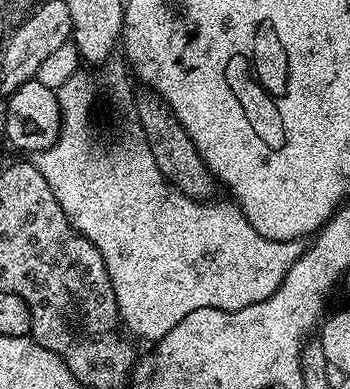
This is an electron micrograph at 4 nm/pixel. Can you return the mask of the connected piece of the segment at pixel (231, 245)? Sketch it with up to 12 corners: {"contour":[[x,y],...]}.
{"contour":[[124,55],[56,89],[31,163],[103,254],[124,331],[279,290],[305,253],[174,188]]}

